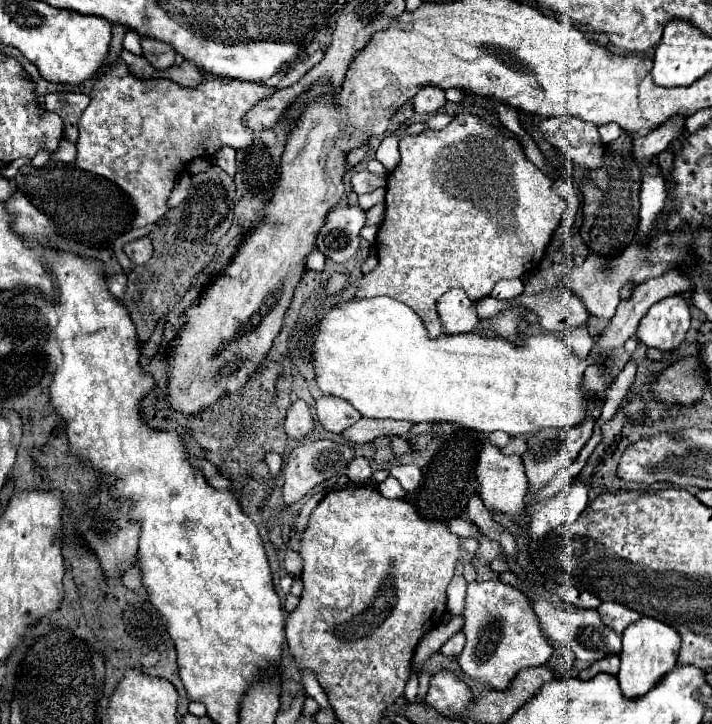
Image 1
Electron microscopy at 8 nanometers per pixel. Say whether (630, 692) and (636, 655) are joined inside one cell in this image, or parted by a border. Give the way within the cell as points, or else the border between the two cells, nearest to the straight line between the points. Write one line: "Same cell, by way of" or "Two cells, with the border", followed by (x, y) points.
Same cell, by way of (637, 674)

